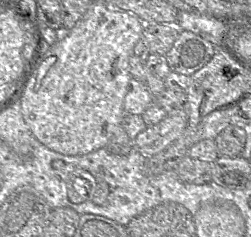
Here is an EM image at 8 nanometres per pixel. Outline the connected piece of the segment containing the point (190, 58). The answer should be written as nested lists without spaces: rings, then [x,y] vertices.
[[[181,30],[165,57],[171,72],[191,76],[211,60],[219,47],[198,34]]]

